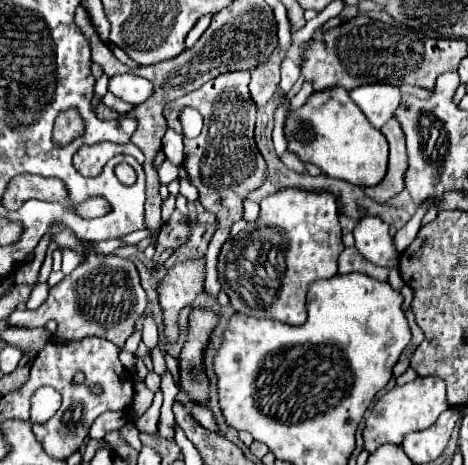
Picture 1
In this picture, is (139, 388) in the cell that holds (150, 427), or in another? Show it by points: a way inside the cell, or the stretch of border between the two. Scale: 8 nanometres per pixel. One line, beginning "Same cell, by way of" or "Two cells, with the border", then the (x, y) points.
Two cells, with the border (135, 420), (143, 416), (145, 412), (150, 408), (151, 404), (153, 403), (155, 392)

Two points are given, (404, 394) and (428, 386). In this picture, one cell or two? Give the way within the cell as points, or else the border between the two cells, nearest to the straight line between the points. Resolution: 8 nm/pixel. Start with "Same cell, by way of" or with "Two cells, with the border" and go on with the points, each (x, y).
Same cell, by way of (416, 391)

